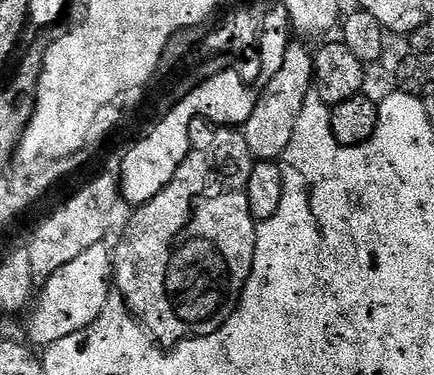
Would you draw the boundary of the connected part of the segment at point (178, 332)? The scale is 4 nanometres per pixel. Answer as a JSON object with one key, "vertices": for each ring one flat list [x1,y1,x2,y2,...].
{"vertices":[[220,127,215,132,209,149,193,148,162,192,129,216,122,229,124,238,114,245,115,292,122,295,149,338,164,347,214,335,214,331,222,328,239,307,240,296,254,267,258,222,250,215,250,203,246,199,246,183,250,183,254,158,243,132,232,127]]}

